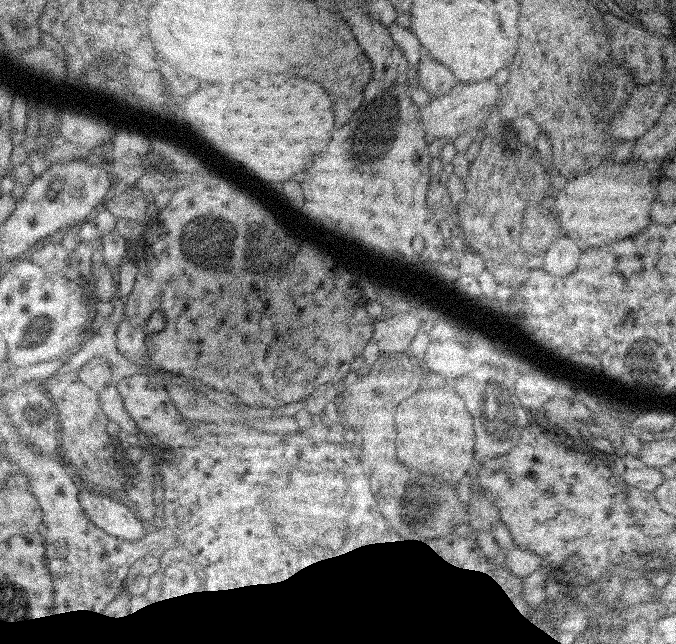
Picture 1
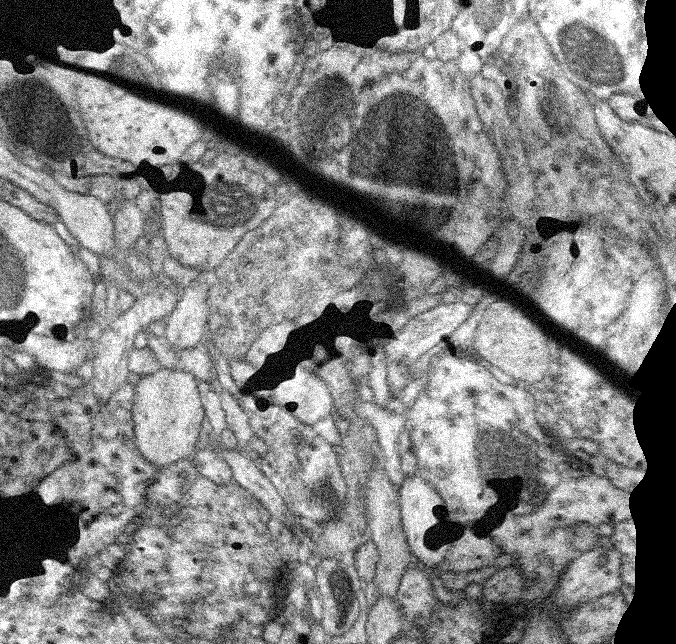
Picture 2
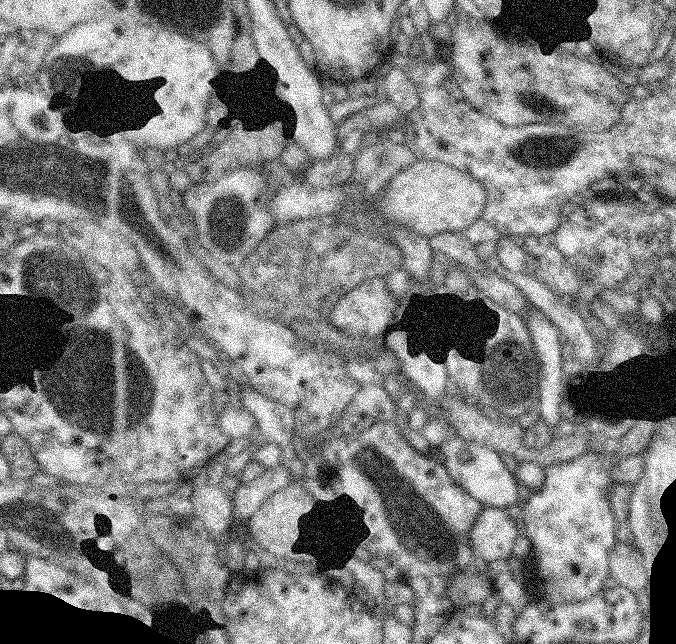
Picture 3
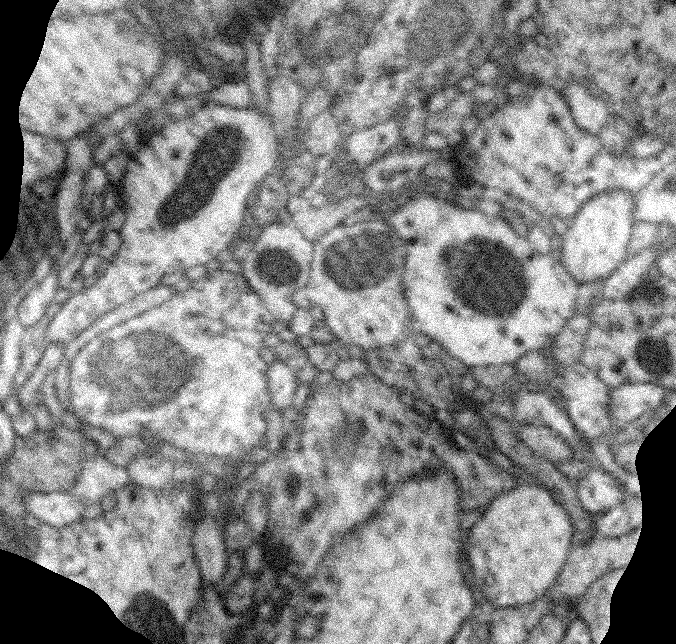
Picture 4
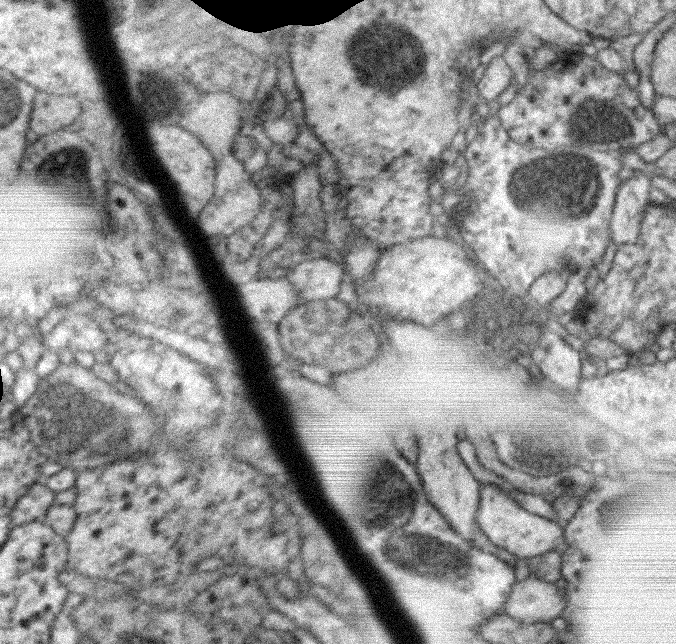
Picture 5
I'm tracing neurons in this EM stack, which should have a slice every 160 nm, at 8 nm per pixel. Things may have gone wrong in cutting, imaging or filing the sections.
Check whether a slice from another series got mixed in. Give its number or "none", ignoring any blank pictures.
4

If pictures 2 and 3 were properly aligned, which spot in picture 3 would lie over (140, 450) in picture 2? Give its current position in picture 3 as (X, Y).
(491, 178)

